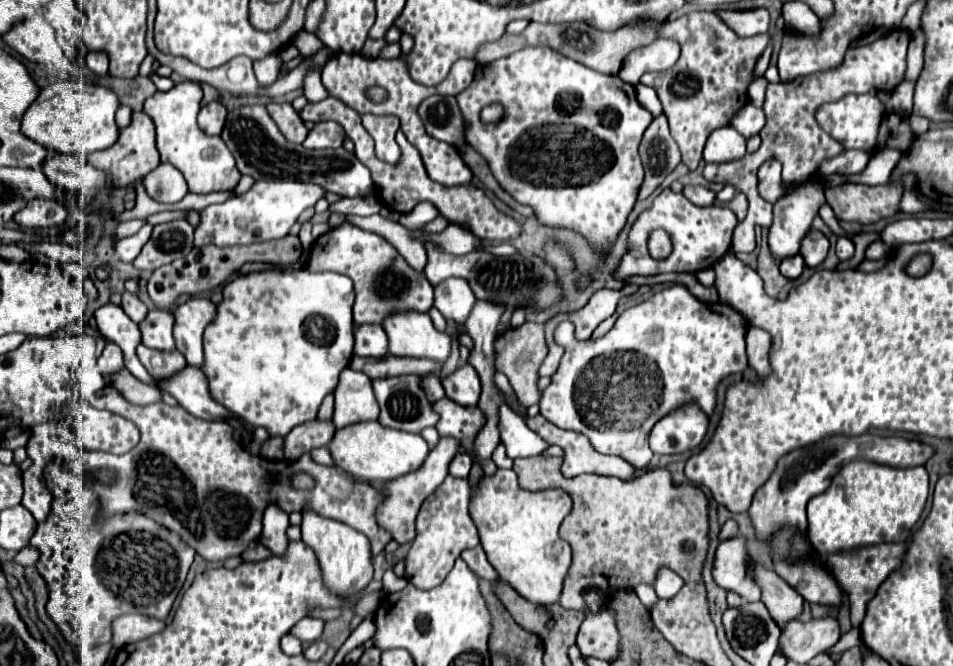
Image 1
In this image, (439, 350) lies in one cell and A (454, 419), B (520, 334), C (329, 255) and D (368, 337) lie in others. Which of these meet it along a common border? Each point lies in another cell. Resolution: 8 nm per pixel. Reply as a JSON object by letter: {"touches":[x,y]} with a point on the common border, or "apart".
{"A":"apart","B":"apart","C":{"touches":[403,312]},"D":{"touches":[386,337]}}

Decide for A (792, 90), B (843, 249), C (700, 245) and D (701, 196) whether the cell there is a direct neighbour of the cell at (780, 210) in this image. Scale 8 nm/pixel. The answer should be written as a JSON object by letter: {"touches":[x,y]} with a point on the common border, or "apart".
{"A":{"touches":[804,182]},"B":"apart","C":"apart","D":"apart"}

